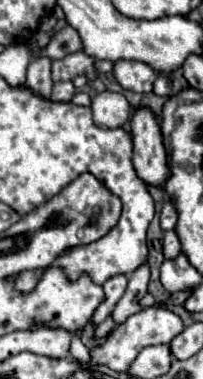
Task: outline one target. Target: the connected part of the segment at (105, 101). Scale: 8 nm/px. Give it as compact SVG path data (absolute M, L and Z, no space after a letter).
M102 91L92 99L92 115L98 127L122 127L130 119L130 103L122 93Z

